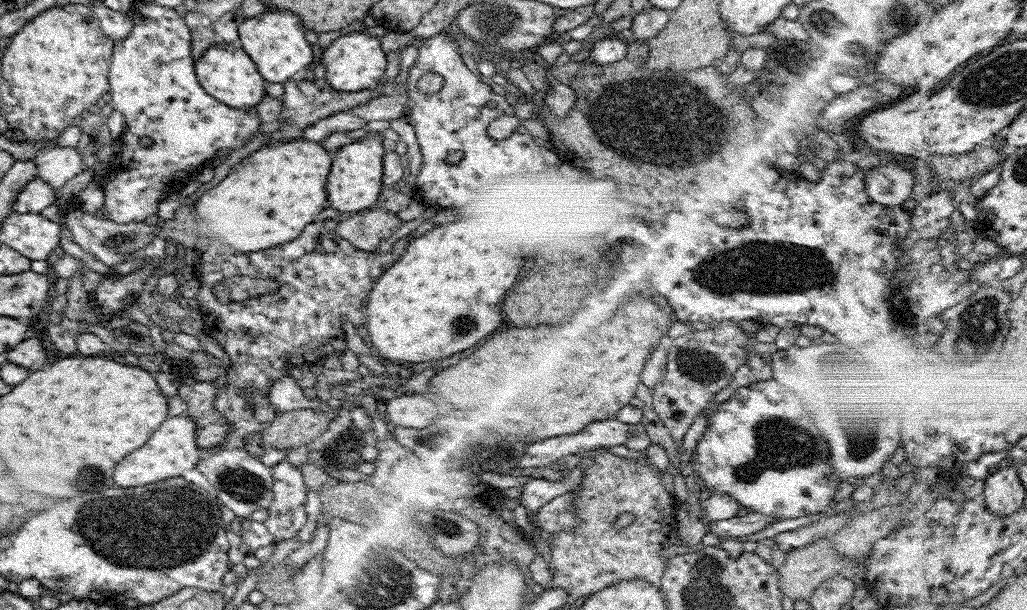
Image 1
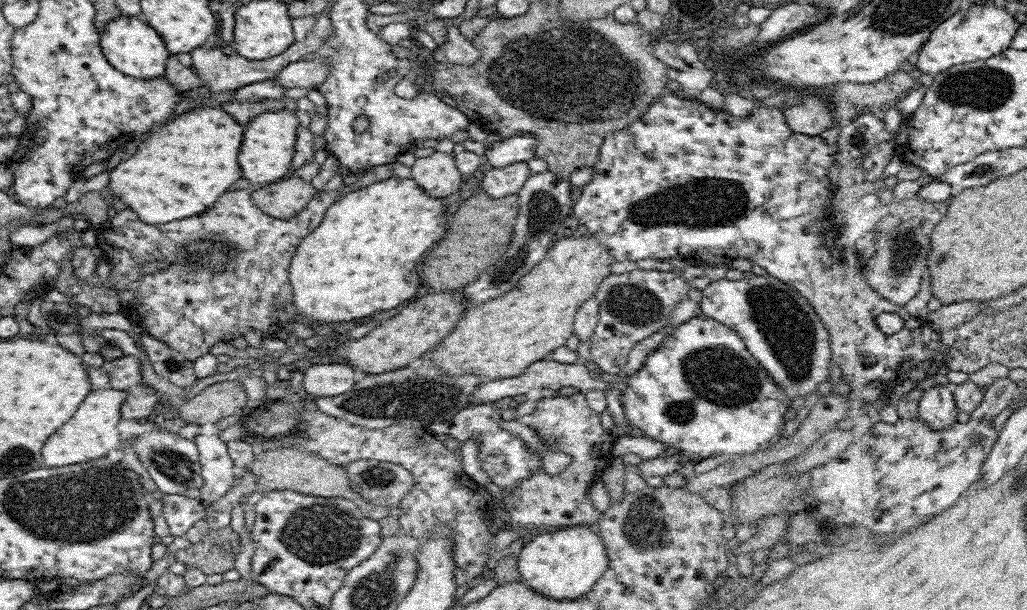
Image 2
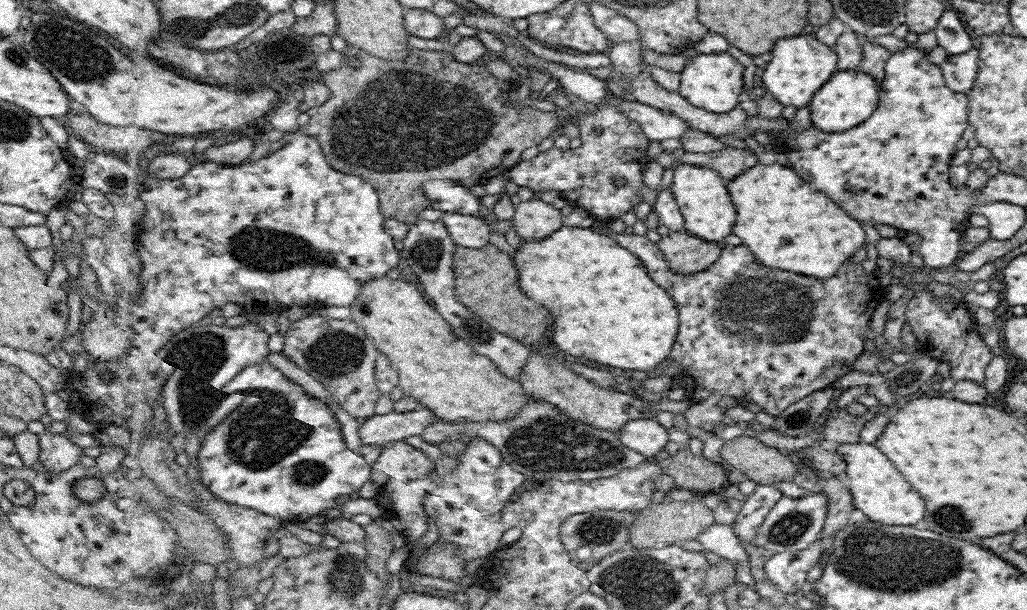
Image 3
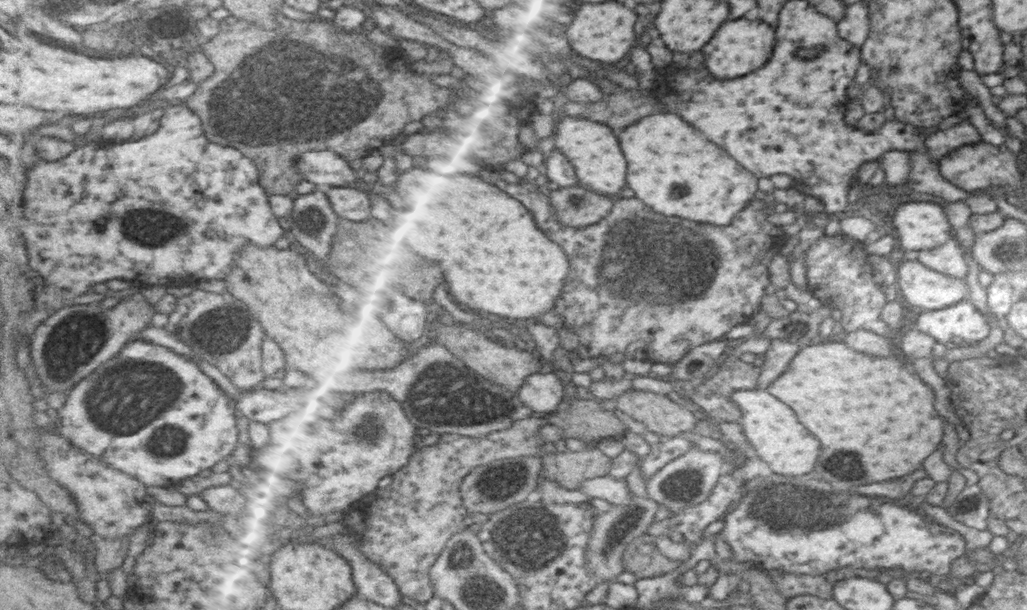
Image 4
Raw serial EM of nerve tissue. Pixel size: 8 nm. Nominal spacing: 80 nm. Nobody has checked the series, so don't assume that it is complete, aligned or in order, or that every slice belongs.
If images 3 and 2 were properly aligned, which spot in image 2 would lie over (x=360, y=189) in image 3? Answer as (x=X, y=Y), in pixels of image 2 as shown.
(x=616, y=141)

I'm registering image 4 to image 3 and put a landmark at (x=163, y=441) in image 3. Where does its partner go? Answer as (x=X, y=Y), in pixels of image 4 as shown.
(x=30, y=407)

